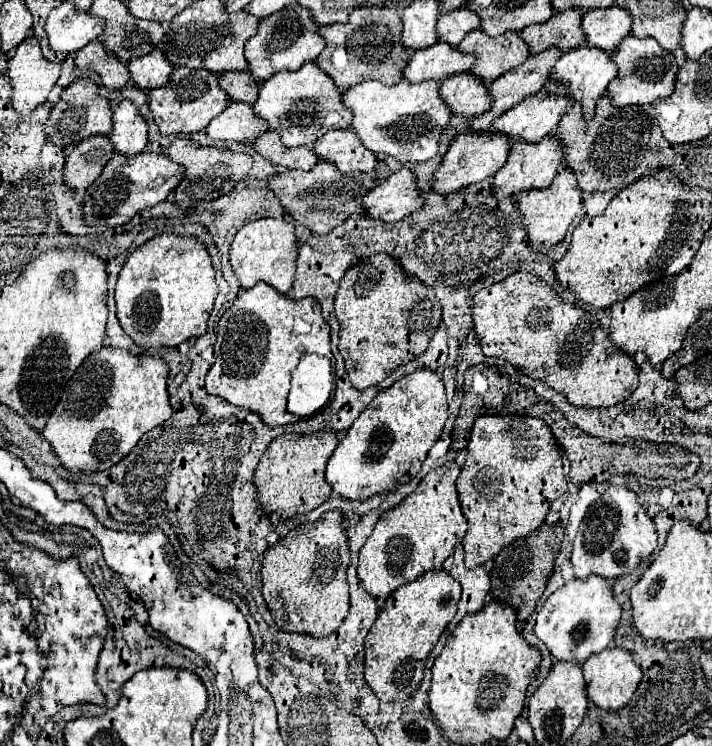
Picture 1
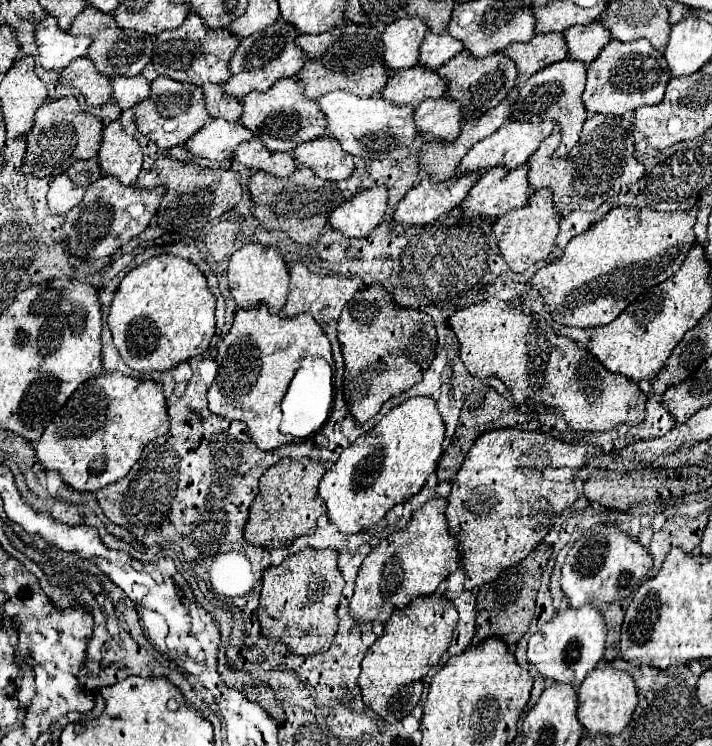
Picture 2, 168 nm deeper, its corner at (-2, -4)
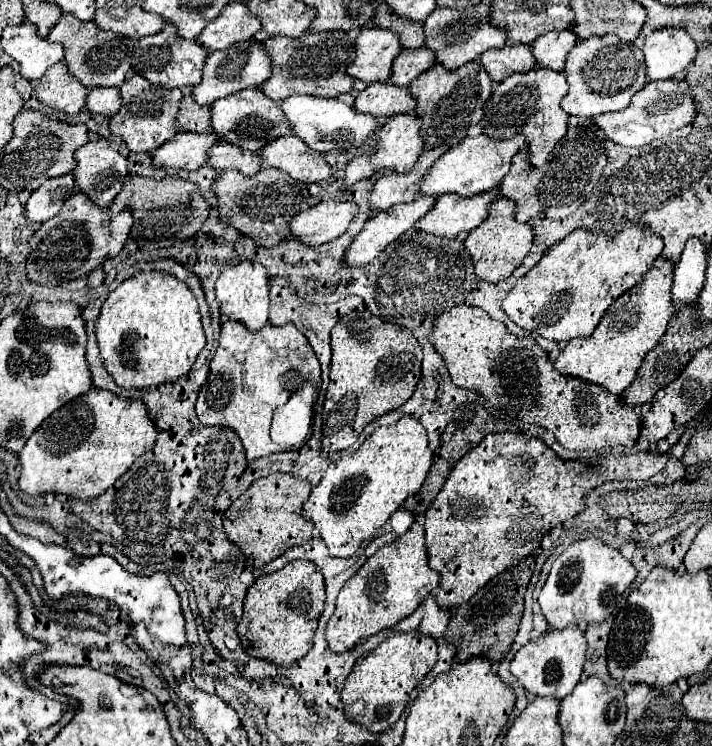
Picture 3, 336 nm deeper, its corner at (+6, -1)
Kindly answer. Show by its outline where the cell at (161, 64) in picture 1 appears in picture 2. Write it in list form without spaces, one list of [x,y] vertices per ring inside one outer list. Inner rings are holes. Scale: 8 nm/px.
[[[142,74],[134,78],[116,76],[112,78],[112,100],[120,108],[134,108],[138,102],[148,98],[148,84],[150,80],[146,80]]]

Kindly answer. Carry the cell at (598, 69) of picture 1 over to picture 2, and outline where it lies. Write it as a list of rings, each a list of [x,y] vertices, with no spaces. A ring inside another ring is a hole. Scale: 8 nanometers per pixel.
[[[562,60],[562,62],[550,64],[550,66],[542,68],[540,72],[532,74],[524,84],[520,84],[512,98],[510,120],[522,120],[522,122],[554,120],[560,126],[562,142],[556,148],[556,152],[552,154],[552,158],[560,158],[572,150],[572,146],[578,142],[582,124],[586,122],[586,108],[582,104],[584,68],[586,68],[586,64],[576,64],[574,60]]]

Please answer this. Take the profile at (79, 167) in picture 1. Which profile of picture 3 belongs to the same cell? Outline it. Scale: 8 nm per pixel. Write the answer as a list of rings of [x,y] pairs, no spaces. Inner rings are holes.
[[[72,173],[44,181],[44,185],[40,185],[26,203],[28,221],[44,223],[46,219],[58,215],[60,207],[74,191],[76,191],[76,179],[72,177]]]

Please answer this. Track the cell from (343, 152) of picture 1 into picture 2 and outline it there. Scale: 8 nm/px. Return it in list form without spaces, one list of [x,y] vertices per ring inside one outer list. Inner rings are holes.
[[[328,136],[298,144],[292,156],[298,164],[310,168],[314,176],[330,182],[346,180],[354,170],[354,158],[348,156],[336,140],[328,140]]]

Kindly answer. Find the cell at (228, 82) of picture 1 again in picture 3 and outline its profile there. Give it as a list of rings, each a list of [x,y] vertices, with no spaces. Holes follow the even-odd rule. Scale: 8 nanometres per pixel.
[[[182,89],[184,99],[180,105],[180,117],[178,117],[178,129],[182,131],[196,131],[196,133],[206,133],[210,131],[210,107],[208,105],[196,105],[192,101],[192,89]]]

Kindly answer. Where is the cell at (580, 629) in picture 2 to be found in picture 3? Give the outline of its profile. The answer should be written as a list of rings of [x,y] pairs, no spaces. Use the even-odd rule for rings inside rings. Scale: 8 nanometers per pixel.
[[[568,625],[560,631],[546,631],[536,641],[528,641],[512,659],[510,671],[514,677],[526,687],[530,695],[546,697],[552,695],[556,699],[564,699],[568,693],[574,691],[576,683],[580,681],[582,667],[586,661],[586,635],[578,625]]]

